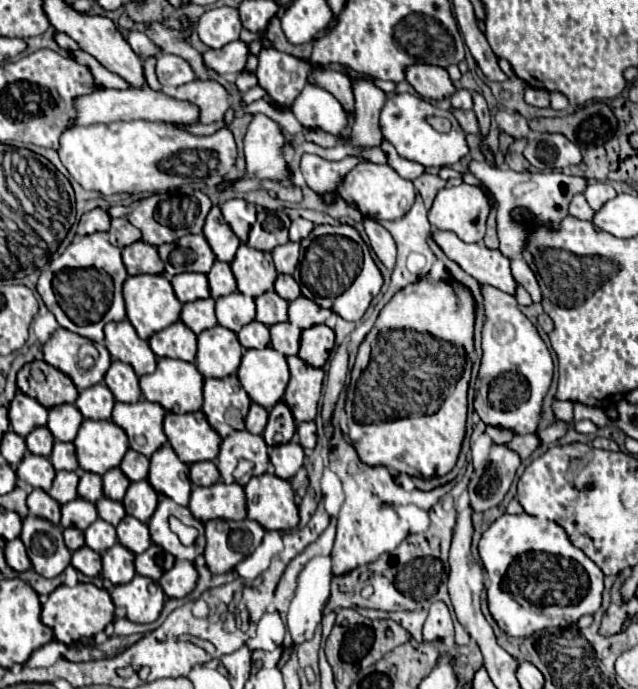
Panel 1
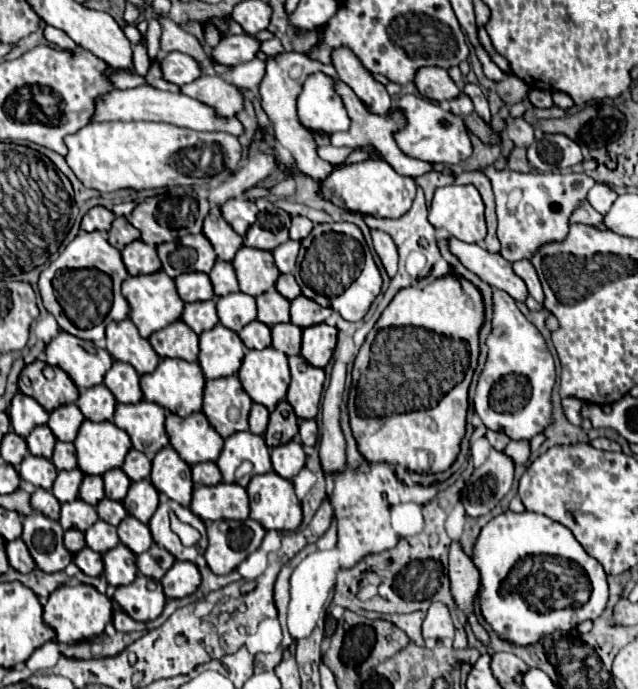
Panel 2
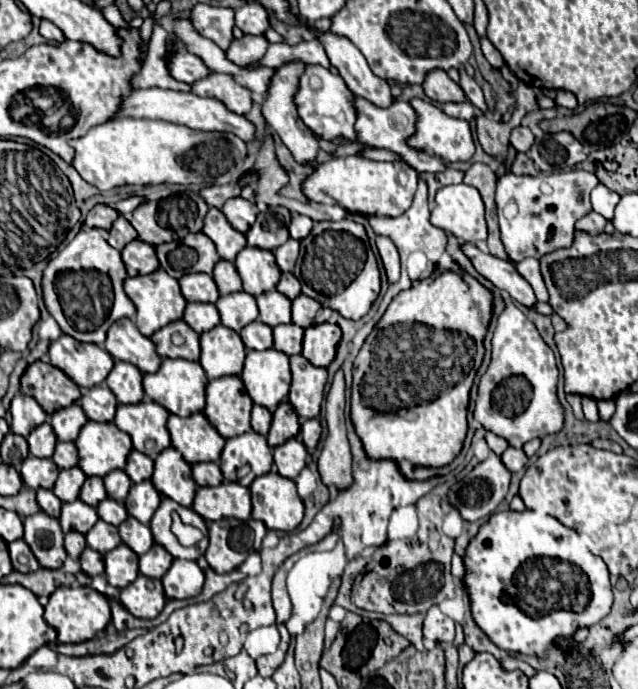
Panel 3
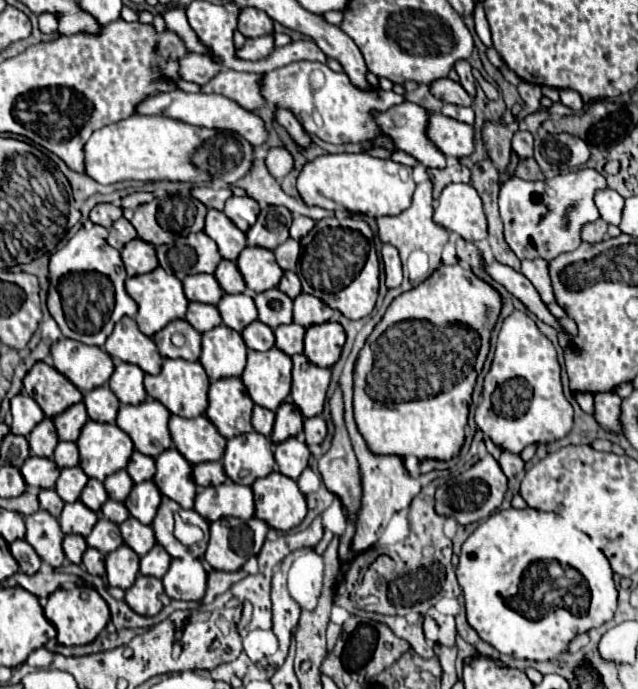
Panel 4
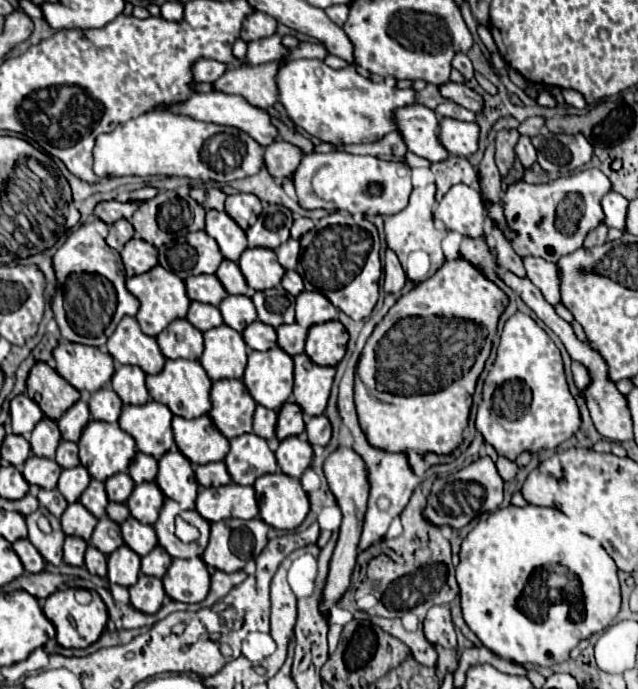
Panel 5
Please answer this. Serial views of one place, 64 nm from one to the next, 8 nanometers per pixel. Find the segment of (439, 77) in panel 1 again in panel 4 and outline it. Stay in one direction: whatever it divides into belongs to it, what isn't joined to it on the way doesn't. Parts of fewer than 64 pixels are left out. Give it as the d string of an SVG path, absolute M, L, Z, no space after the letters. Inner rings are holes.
M440 78L440 80L434 80L430 84L430 92L442 100L442 102L450 102L450 104L460 104L460 106L472 106L472 98L466 94L466 90L450 80L450 78Z

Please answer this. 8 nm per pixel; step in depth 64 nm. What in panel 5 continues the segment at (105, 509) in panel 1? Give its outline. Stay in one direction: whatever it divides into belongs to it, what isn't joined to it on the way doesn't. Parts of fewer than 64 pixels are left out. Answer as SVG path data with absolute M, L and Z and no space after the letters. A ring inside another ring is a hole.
M110 502L110 504L106 506L106 514L108 514L110 520L114 520L114 522L118 522L118 524L122 524L122 522L130 516L128 506L126 506L126 504L118 504L118 502Z

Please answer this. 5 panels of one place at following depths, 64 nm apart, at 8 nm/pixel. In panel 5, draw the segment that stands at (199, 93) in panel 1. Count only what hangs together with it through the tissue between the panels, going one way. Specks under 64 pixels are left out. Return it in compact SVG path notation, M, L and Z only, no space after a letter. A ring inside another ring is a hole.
M278 62L246 68L228 68L216 82L212 82L212 88L224 94L242 96L248 104L266 110L276 104L274 70L278 70Z

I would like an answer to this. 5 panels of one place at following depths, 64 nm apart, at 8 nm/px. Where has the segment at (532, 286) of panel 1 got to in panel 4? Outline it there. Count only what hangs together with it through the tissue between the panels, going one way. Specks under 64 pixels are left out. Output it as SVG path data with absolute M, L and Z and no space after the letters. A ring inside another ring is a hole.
M535 258L523 260L520 264L520 272L534 284L534 288L538 290L540 298L544 304L554 302L554 292L550 286L550 276L546 274L546 260L542 258Z

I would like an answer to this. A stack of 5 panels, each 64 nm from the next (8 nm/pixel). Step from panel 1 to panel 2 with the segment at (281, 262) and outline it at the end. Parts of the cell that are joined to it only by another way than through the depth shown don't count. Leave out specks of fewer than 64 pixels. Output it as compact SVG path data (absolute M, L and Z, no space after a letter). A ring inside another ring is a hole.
M288 240L288 242L284 242L282 246L278 246L278 248L272 250L274 262L276 262L280 273L295 274L297 271L296 259L298 258L299 249L300 244L298 244L298 242Z

